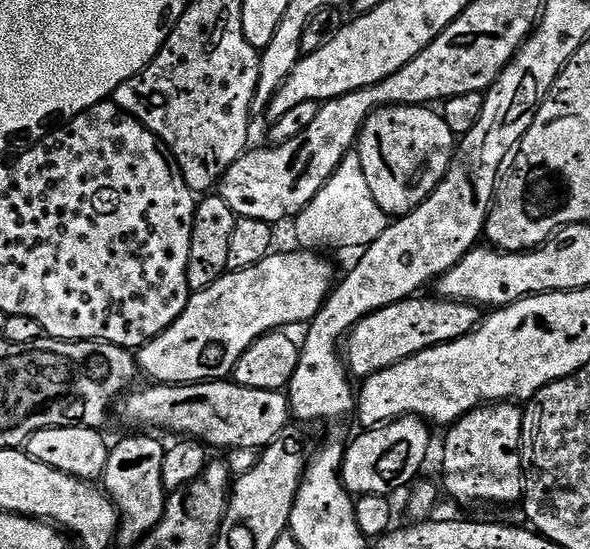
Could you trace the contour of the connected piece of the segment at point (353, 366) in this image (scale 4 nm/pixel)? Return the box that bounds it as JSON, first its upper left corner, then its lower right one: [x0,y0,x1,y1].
[345,298,481,378]

